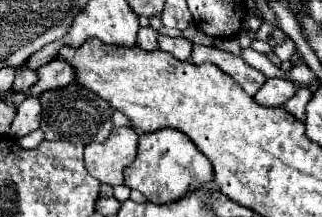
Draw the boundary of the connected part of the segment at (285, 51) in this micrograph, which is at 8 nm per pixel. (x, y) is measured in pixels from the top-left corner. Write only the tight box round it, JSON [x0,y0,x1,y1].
[275,39,295,61]

